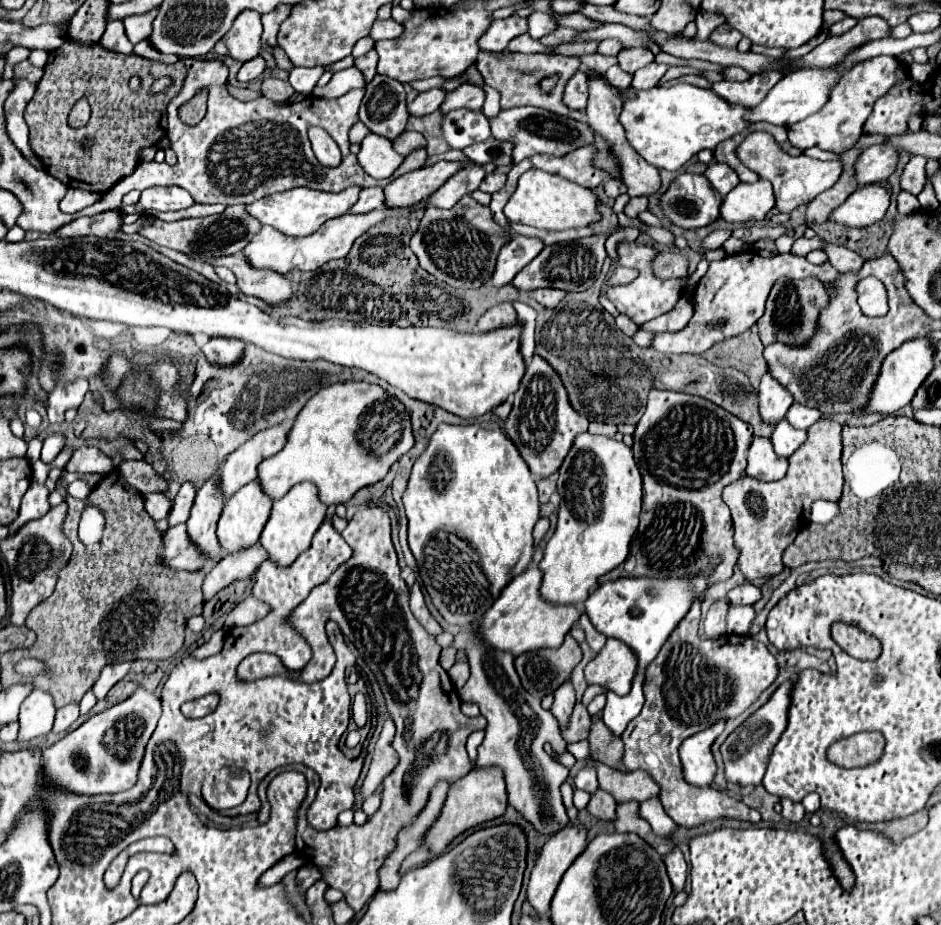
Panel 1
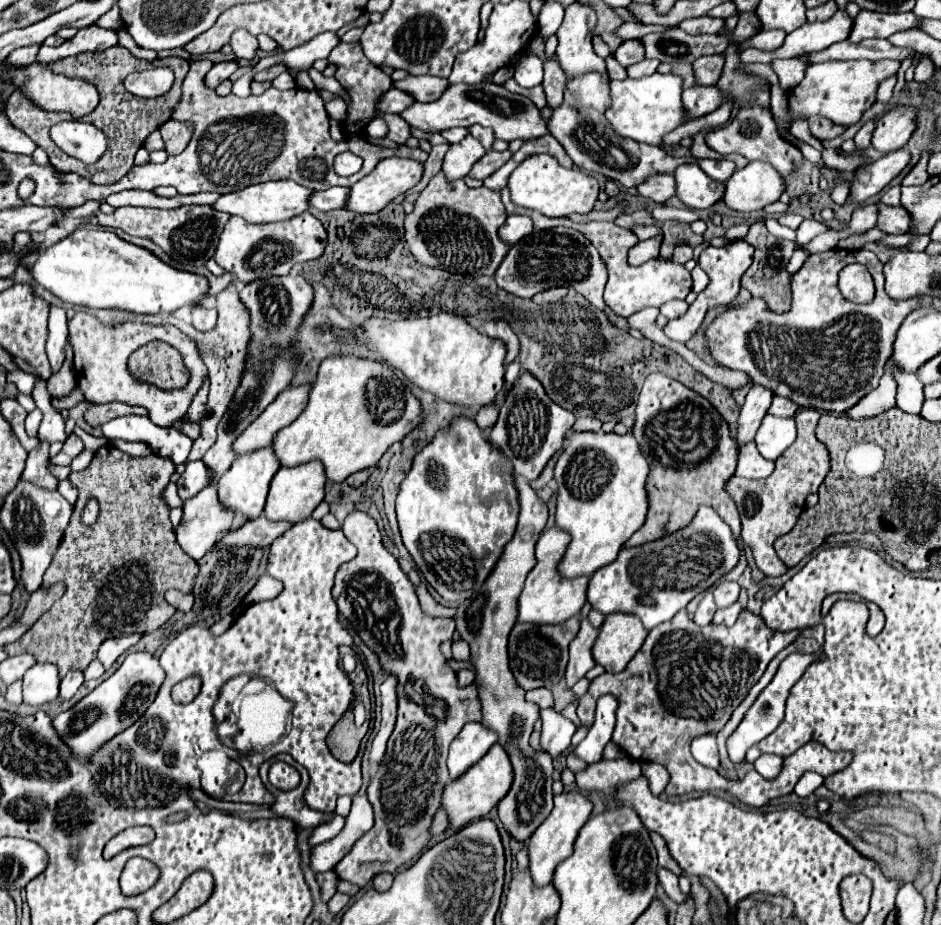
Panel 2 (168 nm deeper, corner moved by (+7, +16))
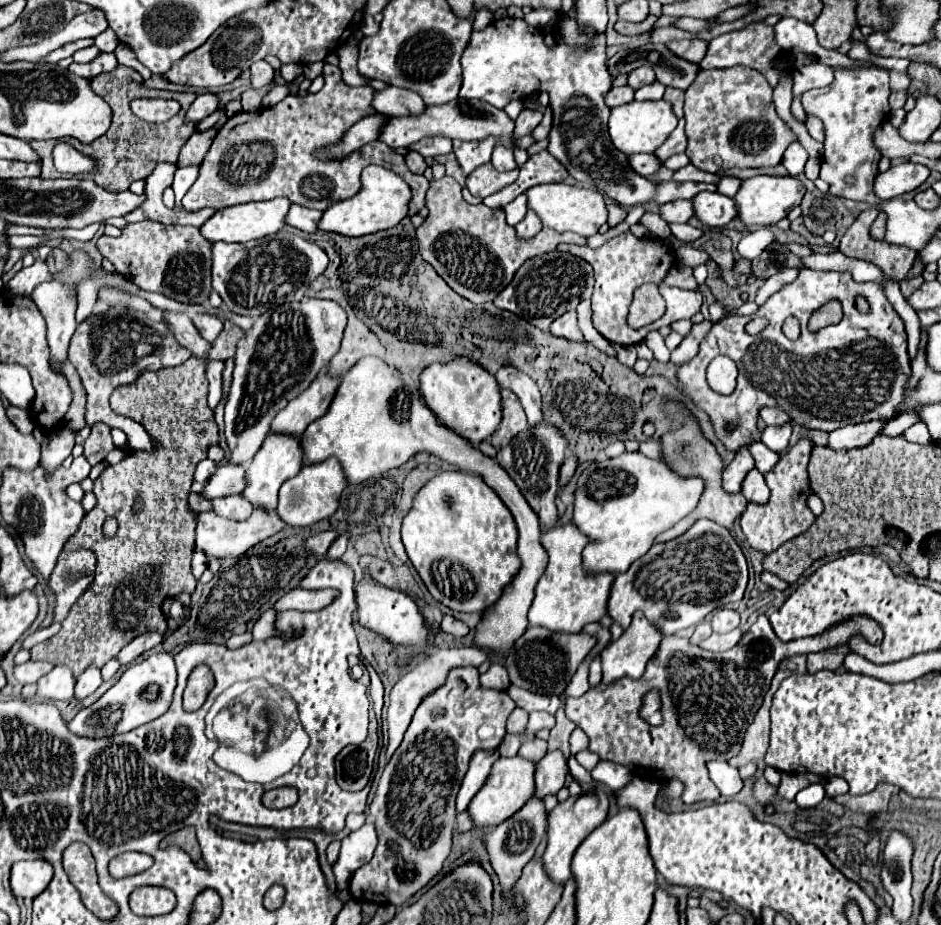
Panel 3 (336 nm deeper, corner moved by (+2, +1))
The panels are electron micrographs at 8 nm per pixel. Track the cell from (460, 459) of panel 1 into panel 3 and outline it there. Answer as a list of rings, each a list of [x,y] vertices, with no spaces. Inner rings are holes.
[[[441,471],[417,493],[411,511],[403,519],[401,537],[413,567],[433,599],[453,611],[477,613],[491,607],[521,567],[521,559],[517,555],[517,527],[509,509],[481,477],[467,475],[463,471]]]

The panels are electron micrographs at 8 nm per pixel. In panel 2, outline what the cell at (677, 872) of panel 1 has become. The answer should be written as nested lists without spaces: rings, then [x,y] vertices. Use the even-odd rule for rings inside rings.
[[[660,868],[660,870],[658,870],[658,880],[660,880],[660,886],[664,888],[664,892],[666,892],[674,902],[680,904],[680,902],[686,900],[686,894],[682,894],[680,888],[678,888],[678,876],[676,876],[672,870]]]

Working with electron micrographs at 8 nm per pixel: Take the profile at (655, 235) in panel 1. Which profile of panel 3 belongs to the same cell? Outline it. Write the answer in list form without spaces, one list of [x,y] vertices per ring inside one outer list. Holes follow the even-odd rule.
[[[453,177],[429,179],[427,191],[427,219],[417,227],[417,241],[423,259],[445,279],[445,283],[475,305],[493,301],[513,279],[515,271],[533,257],[555,251],[559,243],[585,245],[577,233],[557,233],[543,227],[533,239],[517,237],[515,229],[507,225],[503,209],[489,209],[483,203],[469,205],[461,197],[461,185]]]

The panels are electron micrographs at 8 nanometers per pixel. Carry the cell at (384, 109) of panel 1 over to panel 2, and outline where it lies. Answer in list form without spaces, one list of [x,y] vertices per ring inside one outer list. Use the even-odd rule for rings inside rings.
[[[376,110],[376,116],[382,118],[386,122],[386,126],[388,126],[386,138],[394,140],[396,144],[404,144],[410,138],[410,126],[400,114],[386,114],[386,112]]]

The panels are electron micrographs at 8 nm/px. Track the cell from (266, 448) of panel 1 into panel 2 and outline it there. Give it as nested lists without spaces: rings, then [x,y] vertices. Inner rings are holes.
[[[310,386],[300,388],[286,388],[248,428],[238,436],[238,440],[232,444],[232,450],[236,456],[260,450],[268,446],[278,430],[292,424],[292,420],[298,418],[298,414],[308,404],[308,390]]]

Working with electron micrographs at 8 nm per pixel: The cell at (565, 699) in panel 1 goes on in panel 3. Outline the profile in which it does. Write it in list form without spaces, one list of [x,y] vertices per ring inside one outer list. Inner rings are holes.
[[[561,751],[547,753],[537,763],[537,771],[535,771],[535,795],[539,799],[545,799],[547,795],[557,793],[563,787],[563,783],[565,783],[565,775],[567,775],[567,761],[561,755]]]

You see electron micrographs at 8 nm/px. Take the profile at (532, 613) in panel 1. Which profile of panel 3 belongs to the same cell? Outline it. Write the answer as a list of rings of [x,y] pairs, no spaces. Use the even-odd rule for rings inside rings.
[[[575,523],[553,527],[541,535],[541,545],[547,551],[549,561],[545,573],[535,587],[535,599],[529,609],[529,625],[539,625],[551,631],[579,633],[583,625],[599,621],[607,613],[607,599],[615,575],[587,575],[587,571],[583,569],[581,553],[589,541],[591,539],[583,535]]]

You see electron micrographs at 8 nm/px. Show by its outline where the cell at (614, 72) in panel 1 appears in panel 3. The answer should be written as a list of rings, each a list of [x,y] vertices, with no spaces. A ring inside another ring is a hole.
[[[627,85],[627,87],[611,87],[611,91],[607,93],[605,97],[605,103],[613,109],[613,107],[619,107],[619,105],[625,105],[625,103],[631,103],[633,101],[633,89]]]

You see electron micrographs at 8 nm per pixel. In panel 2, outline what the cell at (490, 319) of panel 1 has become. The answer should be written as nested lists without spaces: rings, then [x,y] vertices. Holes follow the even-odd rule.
[[[498,318],[498,320],[488,320],[482,324],[482,332],[488,334],[488,336],[494,336],[494,338],[500,338],[506,342],[506,348],[508,348],[508,354],[506,354],[506,364],[510,364],[516,356],[518,356],[518,338],[516,334],[512,332],[510,324],[504,320],[504,318]]]

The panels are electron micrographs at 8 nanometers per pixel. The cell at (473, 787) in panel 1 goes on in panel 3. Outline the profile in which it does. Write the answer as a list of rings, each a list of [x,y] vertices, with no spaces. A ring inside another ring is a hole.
[[[519,755],[511,757],[511,759],[503,759],[503,757],[497,759],[493,763],[493,769],[491,769],[485,785],[477,791],[477,795],[469,803],[467,813],[471,815],[475,825],[481,825],[481,827],[499,825],[513,813],[517,813],[533,797],[533,787],[535,787],[533,775],[535,775],[535,763],[529,759],[523,759]]]

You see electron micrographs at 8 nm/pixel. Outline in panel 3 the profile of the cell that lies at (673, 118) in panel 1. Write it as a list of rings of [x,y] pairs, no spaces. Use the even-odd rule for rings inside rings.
[[[633,101],[629,105],[621,105],[611,109],[609,117],[609,137],[613,145],[625,153],[653,153],[677,127],[677,117],[667,101]]]

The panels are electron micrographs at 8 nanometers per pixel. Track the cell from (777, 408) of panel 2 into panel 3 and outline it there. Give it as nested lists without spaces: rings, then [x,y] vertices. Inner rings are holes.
[[[791,423],[781,425],[781,427],[767,427],[761,435],[761,441],[775,453],[783,455],[791,437]]]

